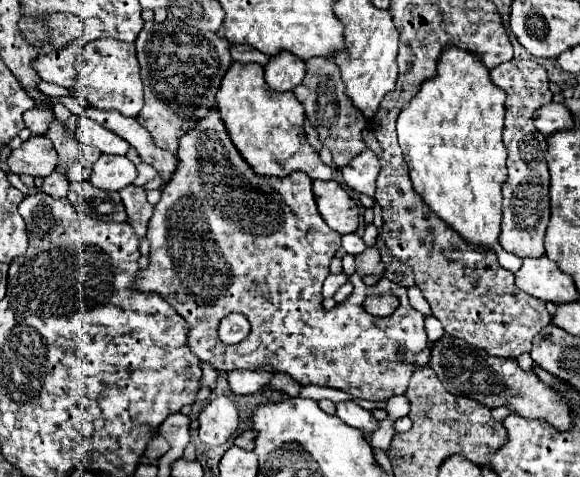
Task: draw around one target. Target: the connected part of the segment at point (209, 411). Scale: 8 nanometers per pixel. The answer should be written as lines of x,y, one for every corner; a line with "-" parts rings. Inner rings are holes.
212,397
198,415
202,443
216,447
234,435
238,427
238,413
228,397

